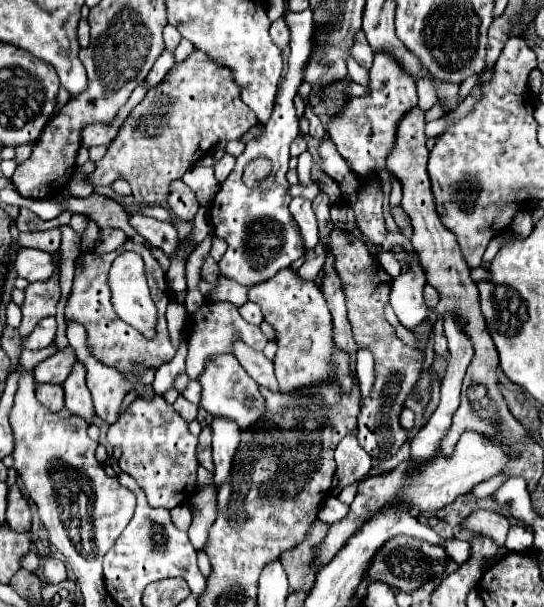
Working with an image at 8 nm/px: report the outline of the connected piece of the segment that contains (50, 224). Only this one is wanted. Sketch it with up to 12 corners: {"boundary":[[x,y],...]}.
{"boundary":[[27,208],[19,210],[19,232],[51,230],[61,226],[59,218],[41,220]]}

